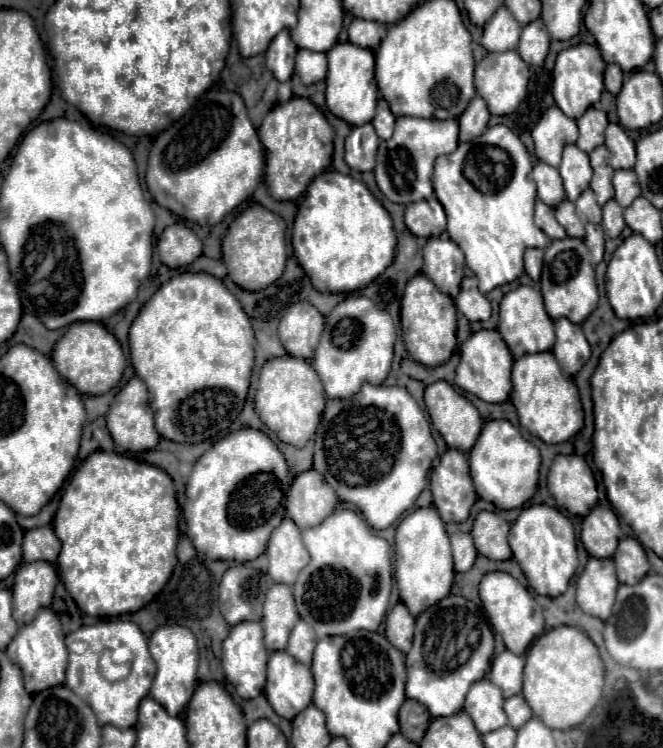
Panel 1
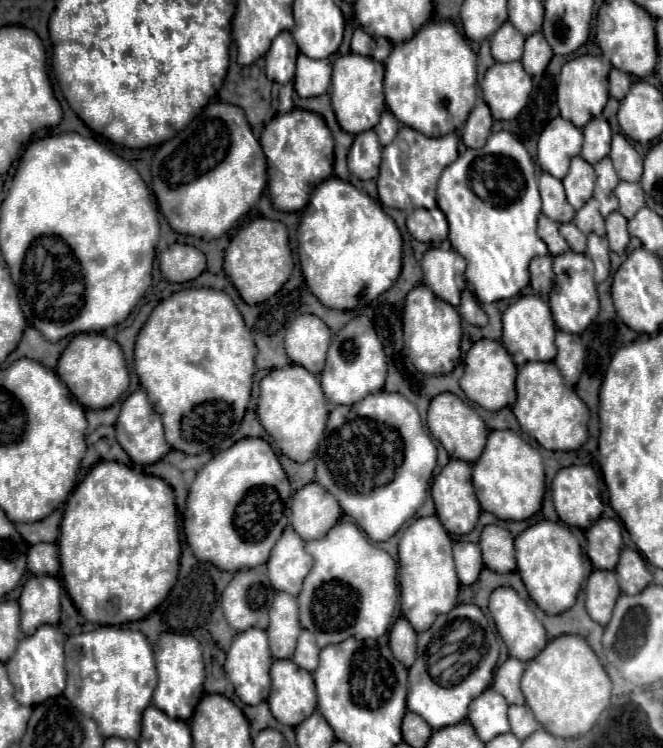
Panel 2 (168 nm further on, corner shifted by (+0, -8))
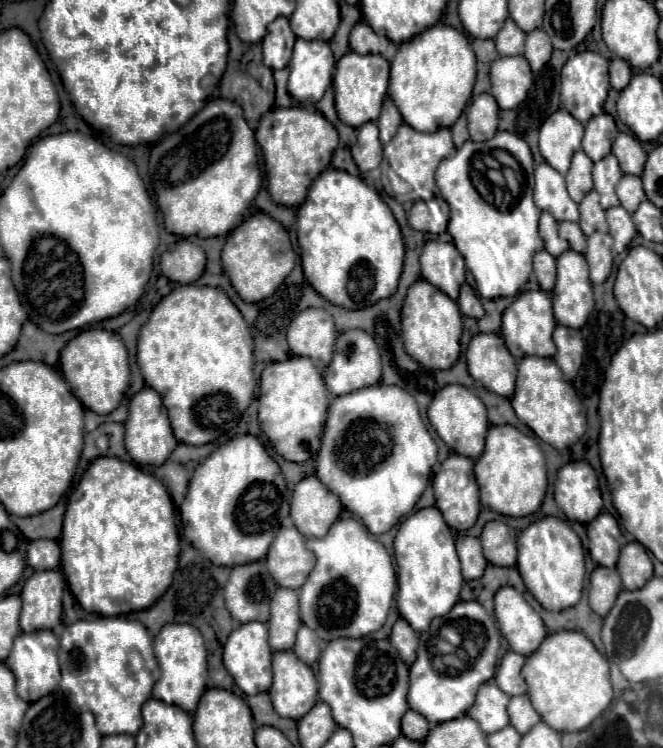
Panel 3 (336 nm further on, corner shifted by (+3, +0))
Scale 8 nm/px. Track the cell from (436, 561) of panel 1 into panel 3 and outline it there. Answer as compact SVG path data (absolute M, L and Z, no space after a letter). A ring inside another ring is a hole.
M431 506L407 516L401 522L395 536L397 608L401 616L411 624L411 628L415 628L417 632L427 630L433 618L445 616L459 600L463 578L459 558L455 552L455 538L449 530L451 528L447 528L441 512L435 506Z

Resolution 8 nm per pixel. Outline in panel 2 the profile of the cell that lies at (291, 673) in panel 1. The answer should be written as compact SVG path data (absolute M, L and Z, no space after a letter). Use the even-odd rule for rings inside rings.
M276 660L272 664L270 676L272 676L272 690L270 690L268 704L274 718L286 726L298 726L316 710L316 688L314 688L312 674L306 672L304 668L298 668L292 660Z

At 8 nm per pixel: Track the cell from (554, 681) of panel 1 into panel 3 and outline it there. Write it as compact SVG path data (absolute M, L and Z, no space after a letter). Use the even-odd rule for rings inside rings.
M579 630L549 634L543 644L531 656L527 656L523 678L527 682L527 694L533 708L539 712L543 722L557 732L585 730L613 698L609 664L597 652L593 642Z

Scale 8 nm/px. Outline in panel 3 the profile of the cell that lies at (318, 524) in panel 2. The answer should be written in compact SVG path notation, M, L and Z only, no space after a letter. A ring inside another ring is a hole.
M317 476L303 478L291 496L291 520L307 538L323 538L339 518L339 498Z

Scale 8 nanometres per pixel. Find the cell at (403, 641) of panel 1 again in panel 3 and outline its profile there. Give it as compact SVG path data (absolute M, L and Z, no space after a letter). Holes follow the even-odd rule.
M399 618L391 630L389 642L393 644L393 648L399 652L401 660L411 666L415 662L415 652L419 646L419 634L407 624L407 620Z

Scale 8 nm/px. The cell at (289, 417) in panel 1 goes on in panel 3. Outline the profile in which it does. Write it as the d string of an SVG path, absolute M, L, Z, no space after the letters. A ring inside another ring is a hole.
M291 356L285 362L269 362L259 384L259 424L275 452L291 462L305 462L317 454L327 416L327 388L305 356Z

